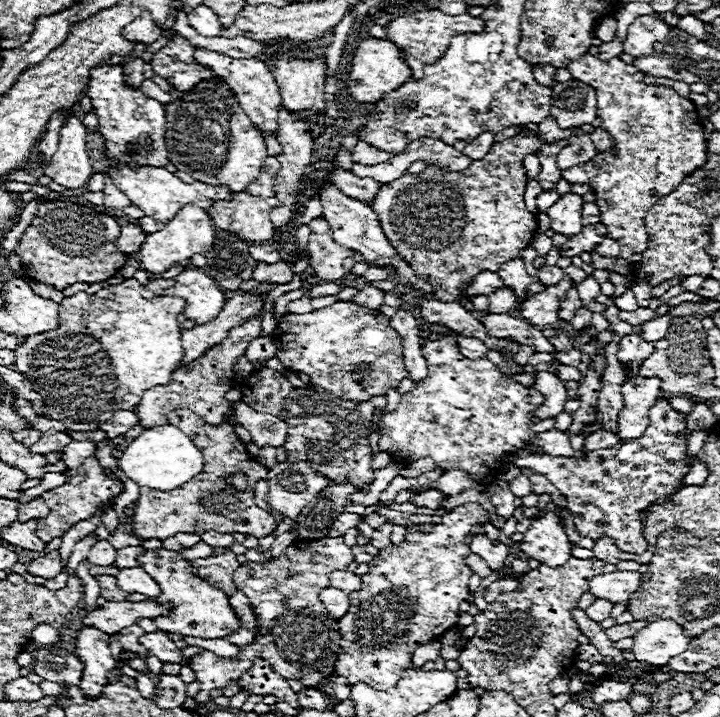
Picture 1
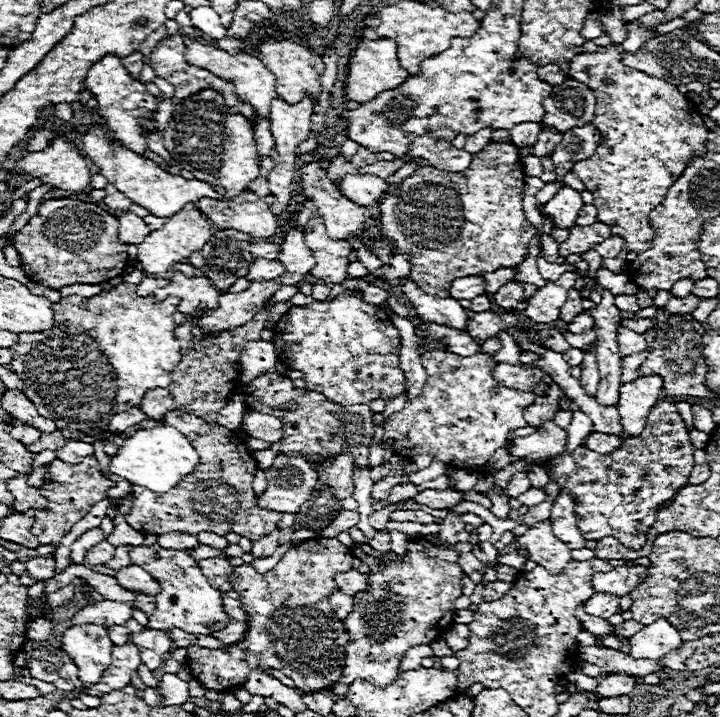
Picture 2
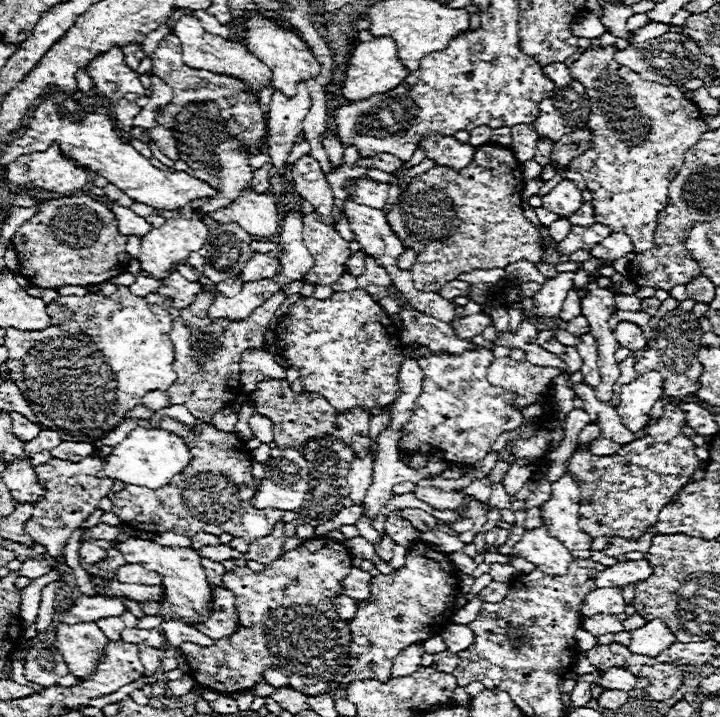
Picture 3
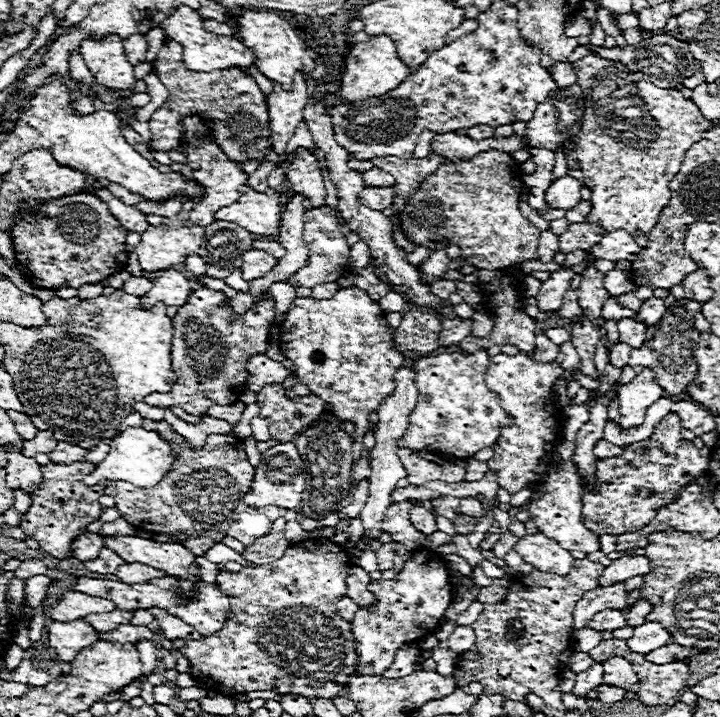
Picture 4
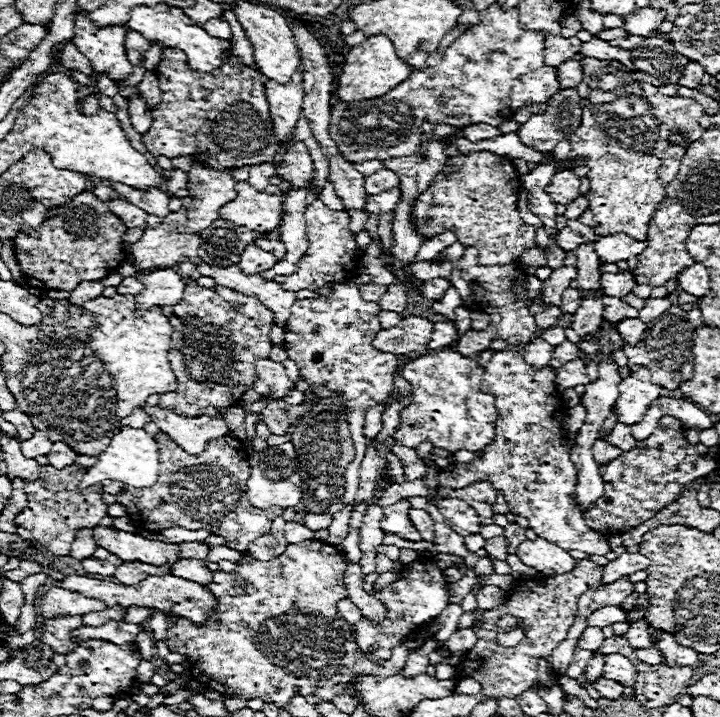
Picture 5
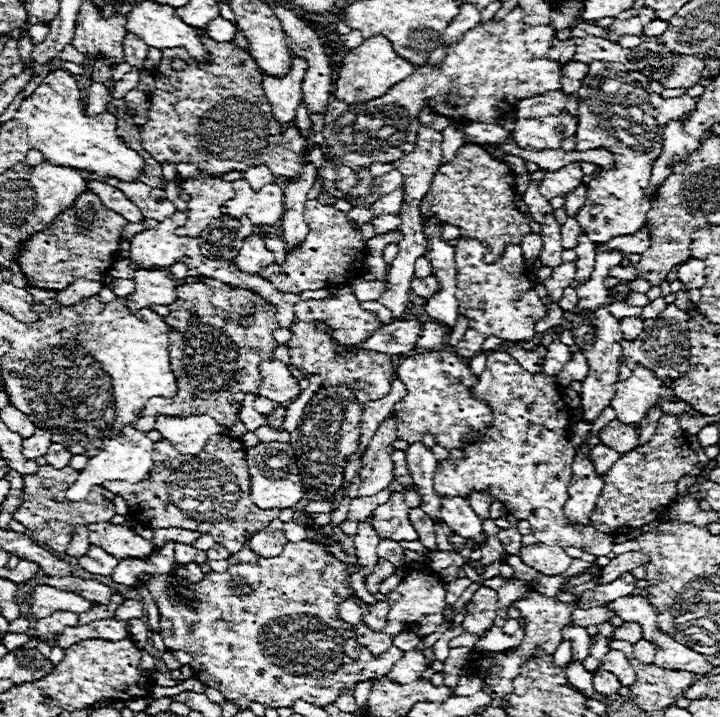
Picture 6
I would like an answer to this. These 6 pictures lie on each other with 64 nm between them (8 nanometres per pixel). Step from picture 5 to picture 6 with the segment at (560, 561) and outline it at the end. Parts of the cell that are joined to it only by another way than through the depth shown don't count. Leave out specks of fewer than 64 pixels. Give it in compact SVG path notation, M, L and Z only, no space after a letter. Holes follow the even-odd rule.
M542 542L532 546L520 548L520 558L526 566L546 574L546 576L558 576L566 572L572 558L560 548L560 546L546 546Z

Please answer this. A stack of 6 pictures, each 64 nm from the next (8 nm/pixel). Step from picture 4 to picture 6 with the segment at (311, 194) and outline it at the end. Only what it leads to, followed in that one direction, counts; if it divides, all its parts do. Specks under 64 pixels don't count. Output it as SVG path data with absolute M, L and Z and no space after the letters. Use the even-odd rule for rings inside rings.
M198 30L200 36L206 40L206 48L212 54L212 64L198 66L192 62L184 48L164 48L160 64L152 70L154 76L162 76L154 84L154 92L150 96L150 112L148 124L142 126L142 146L144 150L156 158L158 162L190 162L200 172L216 176L226 174L232 170L246 172L250 166L268 166L274 176L282 176L288 180L298 180L302 174L302 154L306 150L306 140L300 136L294 124L282 128L272 116L272 106L268 104L264 90L262 90L262 72L254 58L244 52L242 48L234 46L232 42L220 44L206 36L206 30ZM180 56L186 62L184 70L172 68L172 58Z

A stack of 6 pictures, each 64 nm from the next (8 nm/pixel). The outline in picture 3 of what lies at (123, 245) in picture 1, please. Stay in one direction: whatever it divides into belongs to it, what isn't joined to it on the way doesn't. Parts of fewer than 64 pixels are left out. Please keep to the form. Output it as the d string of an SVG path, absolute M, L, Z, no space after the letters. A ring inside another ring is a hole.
M110 204L110 210L114 212L116 220L118 220L118 228L120 228L120 234L124 236L146 236L152 226L138 214L134 214L130 208L124 208L124 206L118 206L118 204Z

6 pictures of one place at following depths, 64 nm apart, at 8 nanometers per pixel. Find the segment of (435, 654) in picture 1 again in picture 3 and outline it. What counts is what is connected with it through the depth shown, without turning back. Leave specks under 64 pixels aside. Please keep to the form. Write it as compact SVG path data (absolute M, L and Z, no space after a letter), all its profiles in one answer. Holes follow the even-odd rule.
M414 644L414 646L408 646L406 650L402 650L398 660L394 662L392 676L398 678L398 676L408 676L408 674L416 672L420 668L420 658L422 658L424 652L426 650L420 644Z

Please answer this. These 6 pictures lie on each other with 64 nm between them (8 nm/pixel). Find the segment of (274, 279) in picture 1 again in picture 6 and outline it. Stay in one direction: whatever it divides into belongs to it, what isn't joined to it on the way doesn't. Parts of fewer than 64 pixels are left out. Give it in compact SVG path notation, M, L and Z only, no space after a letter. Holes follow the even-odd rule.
M250 236L244 240L244 246L240 248L238 256L232 260L242 272L256 274L262 268L274 264L274 254L264 248L264 242L260 236Z

